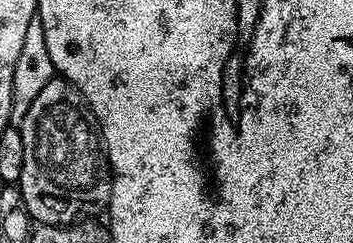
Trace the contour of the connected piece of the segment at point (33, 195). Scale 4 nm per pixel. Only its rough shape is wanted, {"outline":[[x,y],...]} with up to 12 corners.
{"outline":[[52,78],[26,109],[18,186],[37,224],[103,212],[108,161],[87,101]]}

